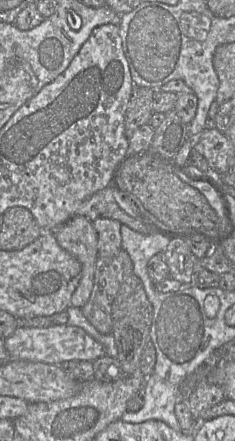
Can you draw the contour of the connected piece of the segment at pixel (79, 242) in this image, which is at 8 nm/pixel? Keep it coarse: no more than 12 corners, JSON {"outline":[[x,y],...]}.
{"outline":[[73,216],[53,232],[81,265],[71,306],[81,308],[93,290],[98,257],[92,221]]}

